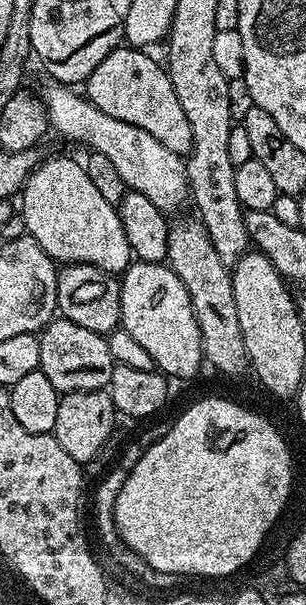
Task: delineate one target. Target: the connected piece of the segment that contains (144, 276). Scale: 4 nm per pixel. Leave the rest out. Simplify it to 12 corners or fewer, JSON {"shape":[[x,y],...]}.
{"shape":[[132,260],[121,327],[174,379],[204,368],[189,291]]}

